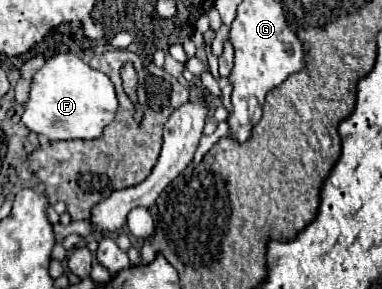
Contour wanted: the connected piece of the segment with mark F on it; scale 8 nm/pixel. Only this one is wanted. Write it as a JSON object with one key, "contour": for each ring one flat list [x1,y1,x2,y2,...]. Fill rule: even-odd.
{"contour":[[62,53,46,61,32,79,30,99,22,113,22,123,32,131,42,145,50,141,72,139,100,139,104,129,114,121,118,111,118,99,112,81,90,69,74,53]]}

